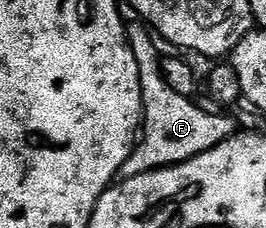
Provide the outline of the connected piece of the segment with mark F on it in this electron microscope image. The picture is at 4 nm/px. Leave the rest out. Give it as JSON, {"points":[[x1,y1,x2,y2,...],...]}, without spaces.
{"points":[[143,22,127,24,128,44,134,53,134,61,138,61,140,88,142,89,142,130,138,135,136,148,130,153,126,165,122,165,119,173,121,180,133,179,142,173,157,171,163,167,173,167,179,163,190,161,226,141,237,134,238,127,231,119,231,114,207,111,199,107,196,101,182,97,182,93,174,93,170,85,166,85,164,74,160,68,162,54,156,48,157,40,153,32]]}

